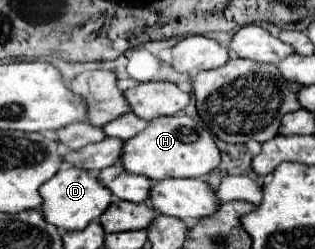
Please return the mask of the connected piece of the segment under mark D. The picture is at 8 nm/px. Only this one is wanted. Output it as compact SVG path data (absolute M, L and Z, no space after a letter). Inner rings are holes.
M74 166L58 170L48 182L40 186L42 196L42 216L48 224L54 224L60 230L84 230L92 220L100 218L100 214L110 206L112 192L106 190L98 178L92 178L86 170L78 170Z

